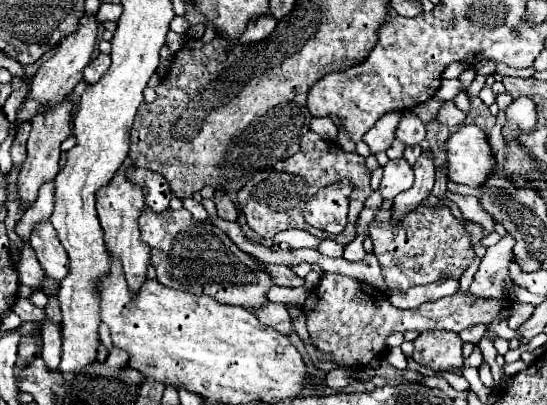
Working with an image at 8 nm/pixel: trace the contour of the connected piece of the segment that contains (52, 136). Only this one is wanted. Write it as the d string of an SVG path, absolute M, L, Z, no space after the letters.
M66 98L56 110L48 110L48 114L40 114L40 118L32 120L32 132L28 138L28 156L18 174L18 202L20 202L20 218L26 214L30 206L34 206L38 198L38 190L44 182L52 182L60 172L60 144L70 136L70 98Z

